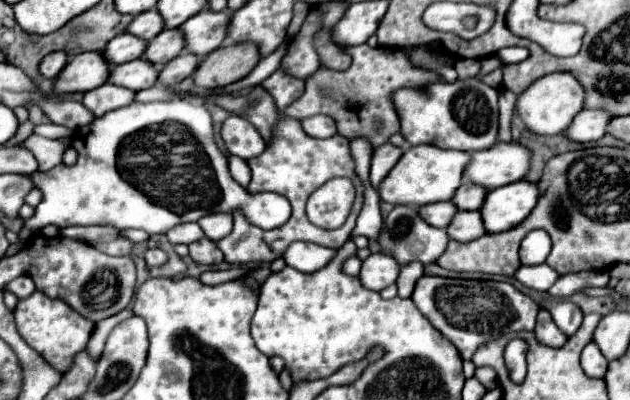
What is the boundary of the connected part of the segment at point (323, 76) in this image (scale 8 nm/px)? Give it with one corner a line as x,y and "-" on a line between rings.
361,44
347,48
345,52
353,56
353,64
343,72
319,68
307,78
303,96
293,102
285,112
287,116
297,120
315,114
327,114
337,122
337,132
341,136
345,136
347,140
367,138
371,148
375,150
399,132
399,116
391,102
393,90
421,88
431,82
441,82
441,78
433,72
415,68
407,58
405,48
369,48
367,44

